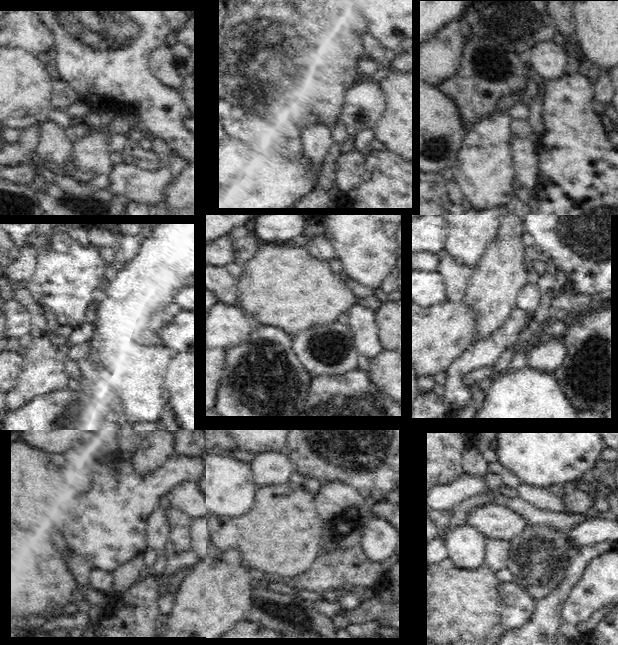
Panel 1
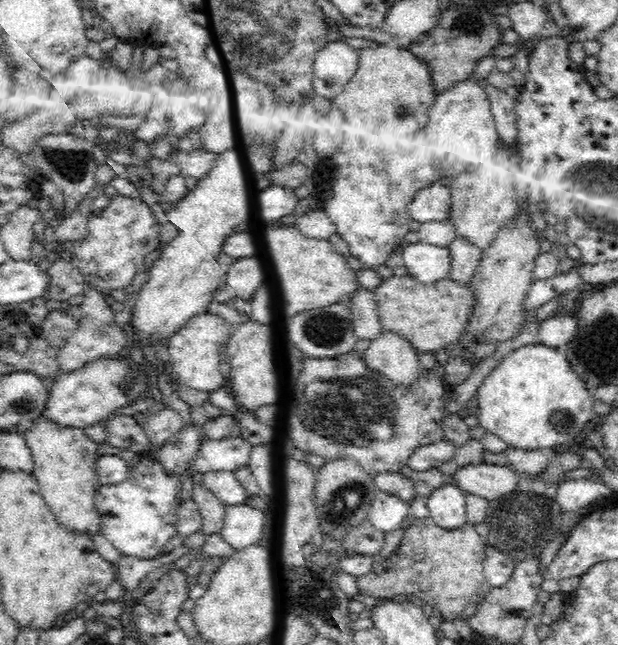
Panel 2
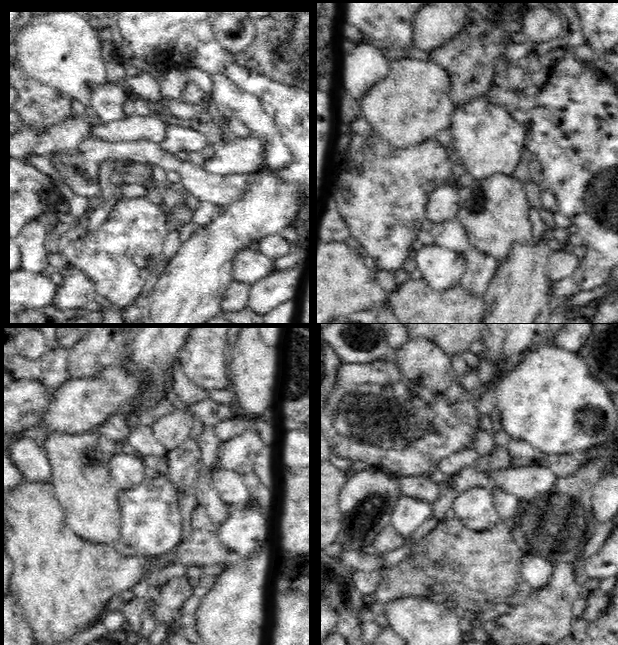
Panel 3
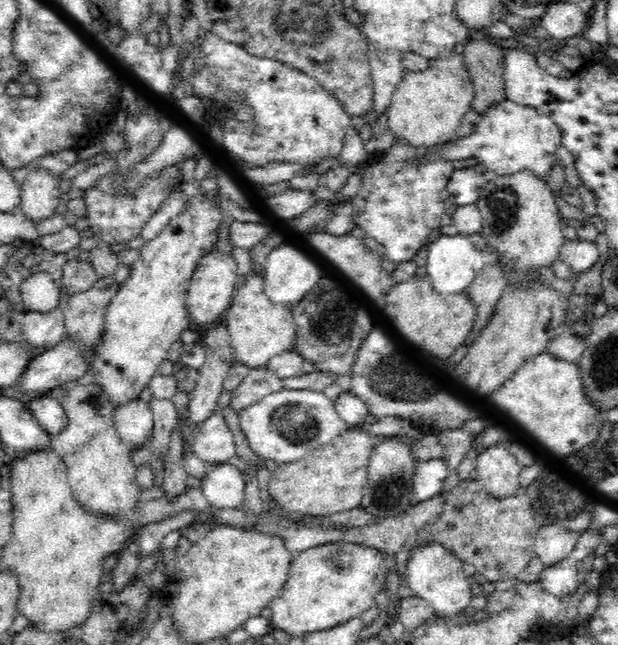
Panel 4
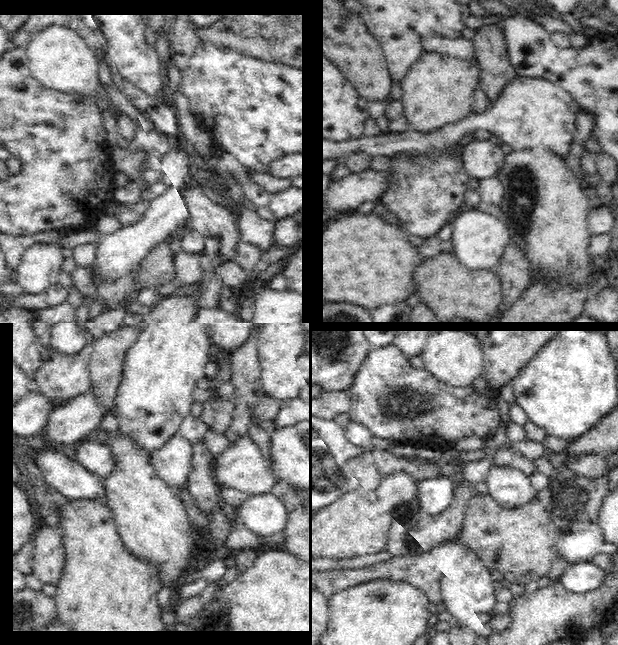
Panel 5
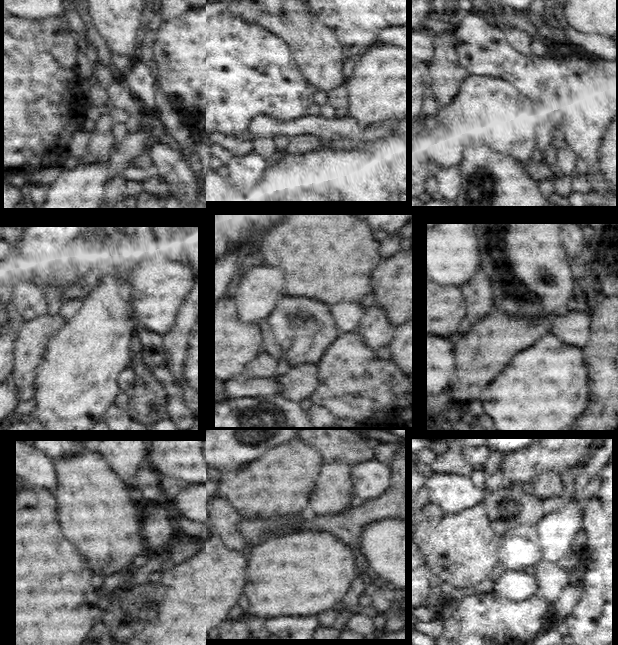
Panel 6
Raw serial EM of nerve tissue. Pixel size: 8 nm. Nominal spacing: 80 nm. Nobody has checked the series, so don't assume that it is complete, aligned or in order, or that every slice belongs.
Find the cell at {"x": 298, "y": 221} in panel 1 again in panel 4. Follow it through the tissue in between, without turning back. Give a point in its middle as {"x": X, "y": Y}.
{"x": 288, "y": 205}

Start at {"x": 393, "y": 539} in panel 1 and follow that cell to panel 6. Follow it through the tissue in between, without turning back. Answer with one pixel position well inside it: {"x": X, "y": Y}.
{"x": 371, "y": 479}

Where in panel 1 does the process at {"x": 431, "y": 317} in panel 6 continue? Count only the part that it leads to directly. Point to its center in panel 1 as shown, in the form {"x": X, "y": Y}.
{"x": 432, "y": 337}

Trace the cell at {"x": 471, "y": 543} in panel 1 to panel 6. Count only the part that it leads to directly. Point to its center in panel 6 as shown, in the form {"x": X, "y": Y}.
{"x": 453, "y": 492}

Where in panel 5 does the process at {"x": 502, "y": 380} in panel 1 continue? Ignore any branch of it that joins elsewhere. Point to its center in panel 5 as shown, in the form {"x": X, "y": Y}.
{"x": 571, "y": 385}

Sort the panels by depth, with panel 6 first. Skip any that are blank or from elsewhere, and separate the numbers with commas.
6, 5, 4, 3, 2, 1

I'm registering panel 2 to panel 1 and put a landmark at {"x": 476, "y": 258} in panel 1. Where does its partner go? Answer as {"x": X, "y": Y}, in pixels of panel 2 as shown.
{"x": 488, "y": 231}

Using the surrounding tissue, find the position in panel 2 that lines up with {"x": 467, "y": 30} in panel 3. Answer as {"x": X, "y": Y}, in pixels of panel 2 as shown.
{"x": 445, "y": 25}

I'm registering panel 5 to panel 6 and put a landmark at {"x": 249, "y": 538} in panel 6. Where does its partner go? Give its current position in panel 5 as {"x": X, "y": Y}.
{"x": 323, "y": 586}

